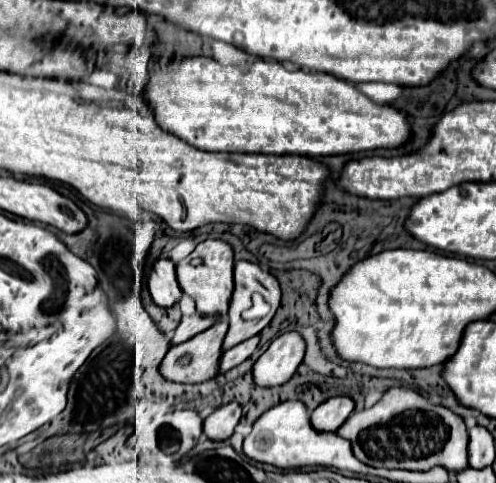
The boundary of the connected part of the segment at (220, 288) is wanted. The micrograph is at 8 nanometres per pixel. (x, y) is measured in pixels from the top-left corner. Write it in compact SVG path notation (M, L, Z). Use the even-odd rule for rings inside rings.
M210 238L200 242L188 258L184 258L182 262L176 264L176 274L178 274L178 284L180 284L182 292L194 298L198 314L220 316L220 318L228 316L230 298L232 298L232 292L234 292L234 278L232 278L234 276L234 254L232 254L232 248L230 248L228 242L210 240ZM194 256L200 256L204 260L204 264L192 266L190 260Z

